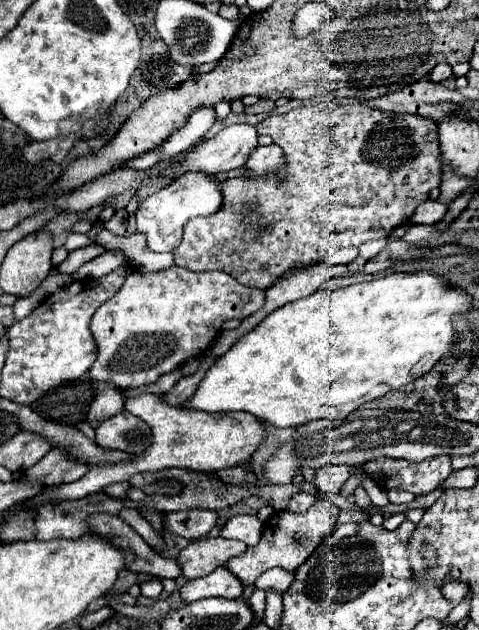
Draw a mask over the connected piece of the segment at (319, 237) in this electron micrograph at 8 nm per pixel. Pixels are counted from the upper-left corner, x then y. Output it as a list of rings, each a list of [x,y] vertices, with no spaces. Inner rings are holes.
[[[322,101],[322,103],[312,103],[306,107],[296,107],[288,113],[282,115],[270,115],[264,121],[260,121],[256,125],[256,131],[260,135],[270,135],[272,141],[276,145],[280,145],[284,149],[286,155],[286,177],[284,181],[274,181],[270,177],[260,177],[254,181],[244,181],[244,179],[228,179],[220,185],[222,193],[224,193],[224,205],[220,207],[220,211],[216,211],[214,215],[208,217],[194,217],[192,221],[188,221],[188,225],[184,227],[184,239],[178,245],[178,249],[174,251],[174,263],[178,267],[184,267],[188,271],[224,271],[228,275],[232,275],[236,281],[240,281],[242,285],[248,287],[256,287],[256,289],[268,289],[272,283],[276,283],[286,271],[294,271],[300,267],[308,267],[314,265],[318,261],[322,261],[326,255],[332,255],[334,251],[342,249],[342,247],[360,247],[362,243],[370,241],[370,239],[380,239],[380,237],[388,237],[396,227],[400,227],[402,223],[406,223],[410,219],[410,215],[414,213],[414,209],[424,203],[428,199],[428,193],[440,185],[442,181],[442,173],[440,173],[440,147],[438,147],[438,125],[430,119],[418,117],[418,115],[396,115],[396,113],[388,113],[388,111],[378,111],[378,109],[370,109],[364,105],[352,105],[352,103],[330,103],[330,101]],[[248,201],[252,201],[252,205],[256,205],[256,217],[242,217],[244,207],[248,207]],[[260,219],[264,219],[264,223],[270,225],[270,229],[264,231],[256,231],[260,229]]]

